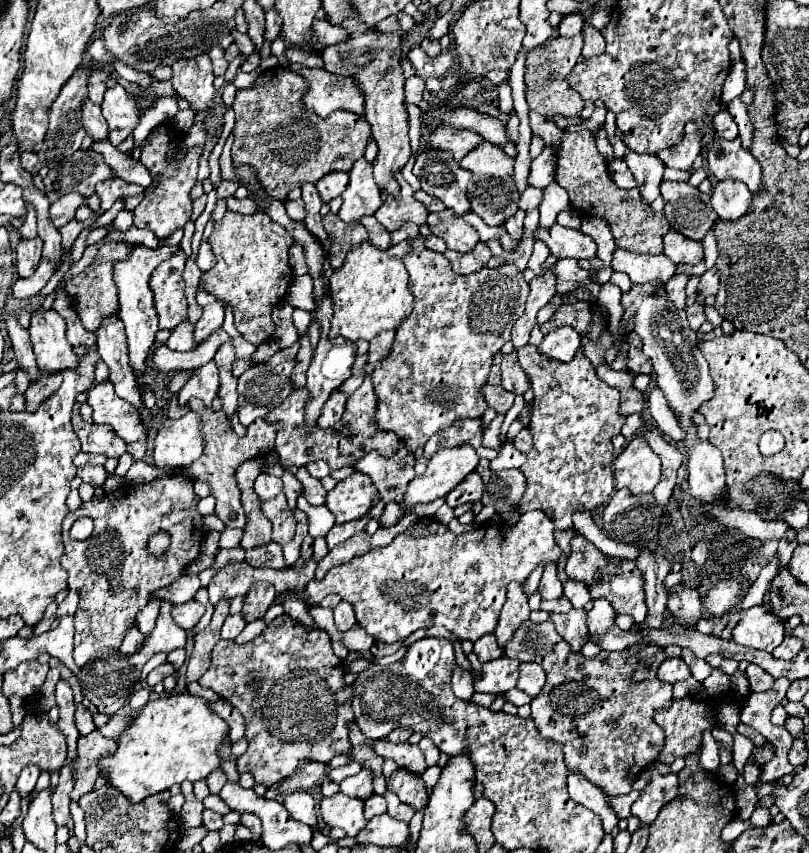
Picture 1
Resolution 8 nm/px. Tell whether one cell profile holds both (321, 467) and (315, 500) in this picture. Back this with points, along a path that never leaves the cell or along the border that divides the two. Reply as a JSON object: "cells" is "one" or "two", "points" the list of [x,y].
{"cells":"two","points":[[306,465],[306,468],[308,469],[310,476],[313,476],[317,479],[321,479]]}

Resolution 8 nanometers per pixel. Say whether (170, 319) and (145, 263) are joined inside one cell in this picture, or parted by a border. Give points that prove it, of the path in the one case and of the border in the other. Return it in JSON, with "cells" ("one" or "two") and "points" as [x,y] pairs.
{"cells":"two","points":[[159,329],[158,313],[154,306],[153,292],[149,285],[150,278],[152,272],[164,260],[176,254],[179,249]]}

